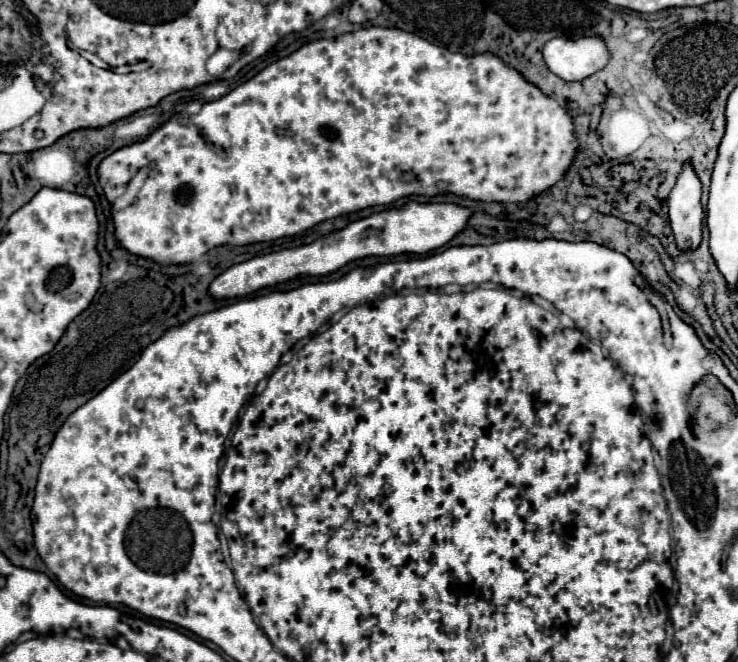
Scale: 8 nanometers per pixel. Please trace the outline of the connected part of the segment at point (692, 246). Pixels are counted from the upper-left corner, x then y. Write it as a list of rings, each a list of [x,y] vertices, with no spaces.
[[[687,164],[669,194],[669,224],[679,250],[697,250],[701,244],[701,182]]]

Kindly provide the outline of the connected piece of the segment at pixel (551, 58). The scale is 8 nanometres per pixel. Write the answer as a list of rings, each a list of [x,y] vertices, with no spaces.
[[[593,34],[583,38],[553,38],[545,44],[543,58],[553,74],[575,82],[599,72],[609,62],[611,54],[605,40]]]

